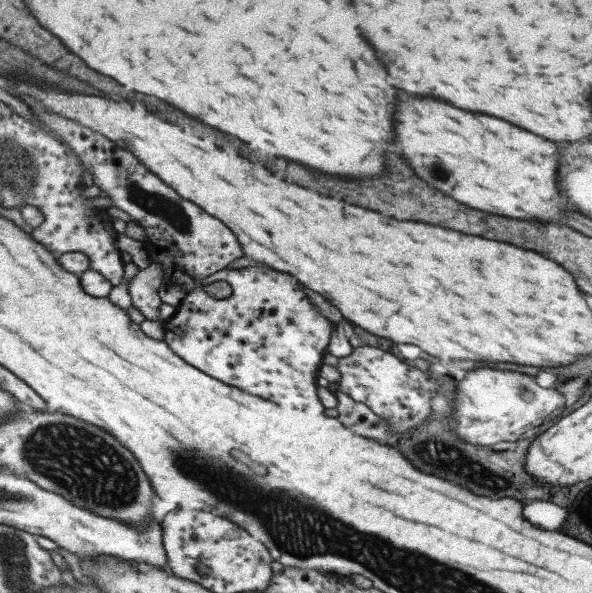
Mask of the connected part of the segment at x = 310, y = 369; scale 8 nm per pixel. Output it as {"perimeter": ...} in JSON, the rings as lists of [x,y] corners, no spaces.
{"perimeter":[[[252,263],[252,267],[216,271],[202,285],[214,281],[226,281],[232,293],[226,299],[214,299],[202,287],[188,291],[174,315],[164,323],[164,343],[182,361],[220,383],[276,405],[310,407],[314,413],[322,413],[322,403],[316,397],[316,379],[330,341],[332,321],[322,317],[310,303],[298,279]]]}

